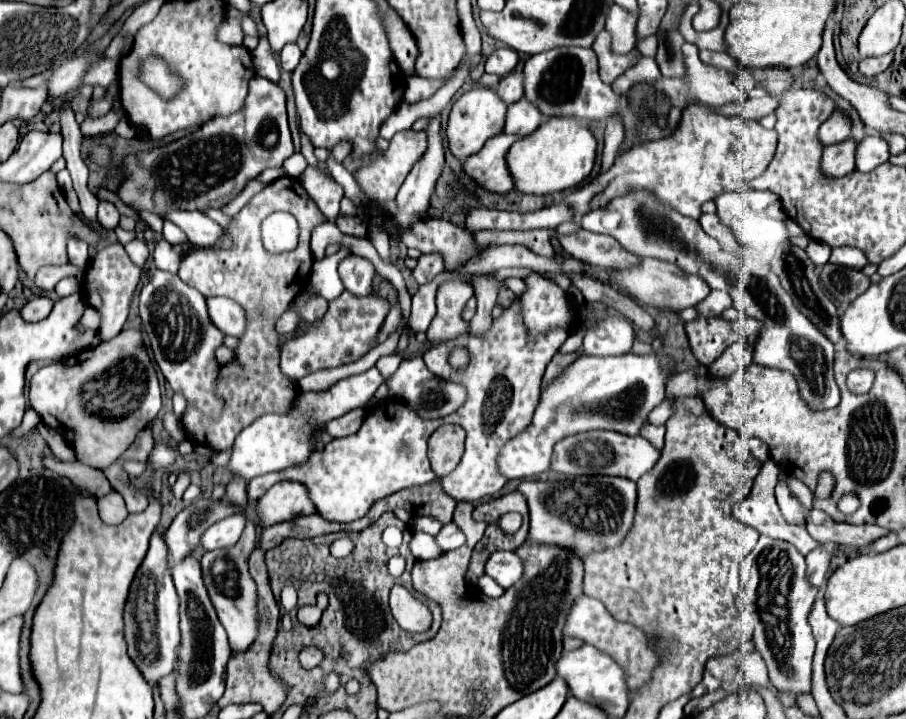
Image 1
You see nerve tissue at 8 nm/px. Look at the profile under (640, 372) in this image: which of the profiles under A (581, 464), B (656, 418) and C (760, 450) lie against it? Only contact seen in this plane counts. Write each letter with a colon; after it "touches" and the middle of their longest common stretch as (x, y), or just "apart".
A: touches (586, 431)
B: touches (653, 409)
C: apart

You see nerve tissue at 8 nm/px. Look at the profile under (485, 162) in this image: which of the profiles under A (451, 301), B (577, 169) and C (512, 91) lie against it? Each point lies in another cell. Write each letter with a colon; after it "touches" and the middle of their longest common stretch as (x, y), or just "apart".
A: apart
B: touches (507, 164)
C: apart

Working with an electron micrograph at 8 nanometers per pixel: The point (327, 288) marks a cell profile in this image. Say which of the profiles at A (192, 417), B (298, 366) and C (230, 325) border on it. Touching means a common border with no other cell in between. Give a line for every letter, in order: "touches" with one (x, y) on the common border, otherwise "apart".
A: touches (310, 273)
B: touches (337, 296)
C: apart

